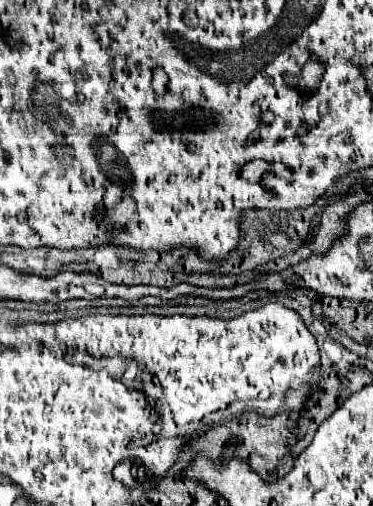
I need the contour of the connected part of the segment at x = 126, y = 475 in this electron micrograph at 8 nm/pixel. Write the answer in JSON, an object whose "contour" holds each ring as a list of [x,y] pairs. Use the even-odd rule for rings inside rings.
{"contour":[[[121,463],[113,469],[113,475],[117,475],[117,479],[121,479],[123,483],[129,483],[129,487],[133,487],[133,477],[131,477],[129,469],[131,469],[131,463]]]}

